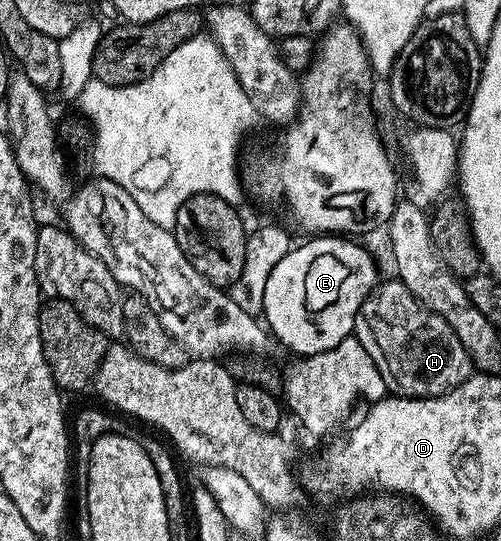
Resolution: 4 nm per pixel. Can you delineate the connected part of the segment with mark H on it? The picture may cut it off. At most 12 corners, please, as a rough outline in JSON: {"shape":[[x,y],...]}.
{"shape":[[398,281],[380,282],[354,338],[388,392],[428,399],[473,364],[457,333]]}

